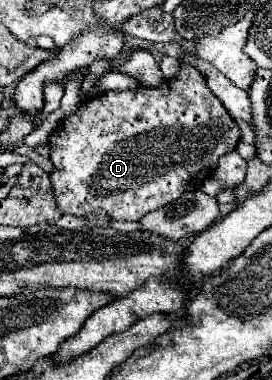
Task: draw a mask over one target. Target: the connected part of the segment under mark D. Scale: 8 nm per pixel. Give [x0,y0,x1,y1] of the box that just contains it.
[49,64,239,222]

